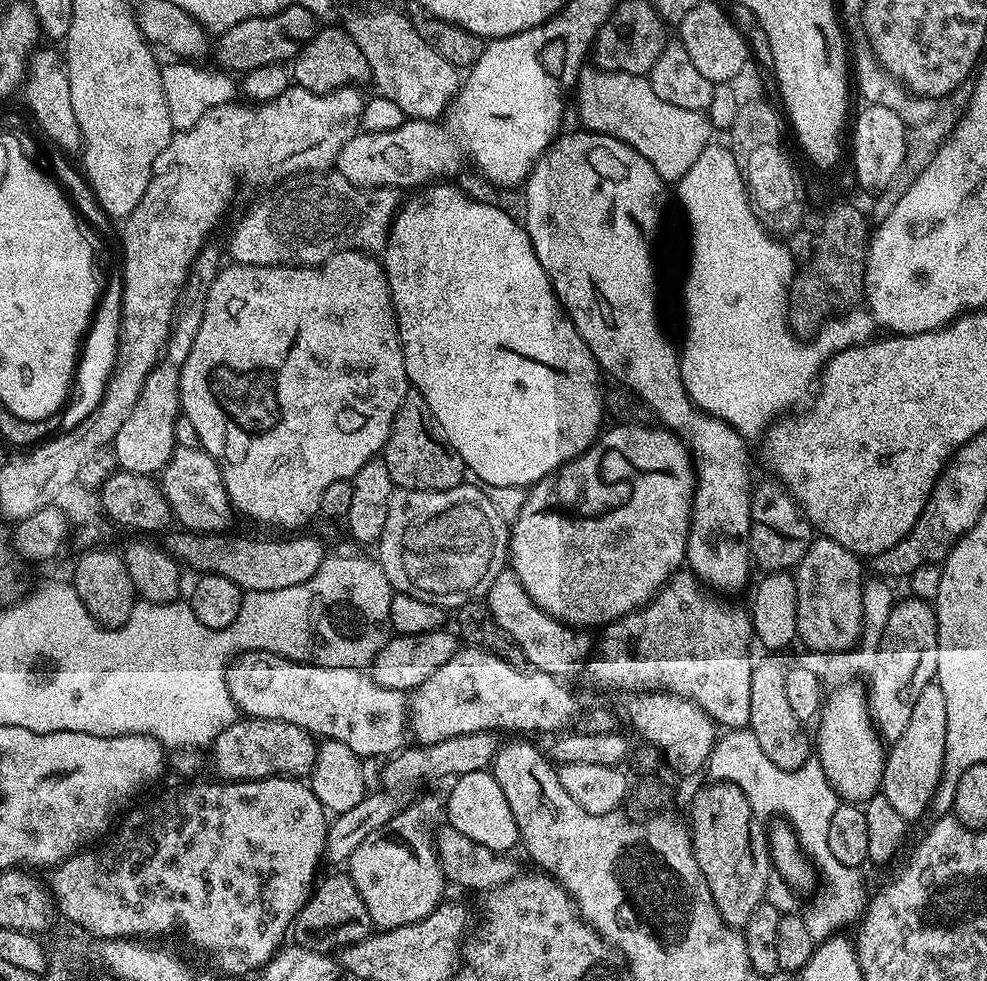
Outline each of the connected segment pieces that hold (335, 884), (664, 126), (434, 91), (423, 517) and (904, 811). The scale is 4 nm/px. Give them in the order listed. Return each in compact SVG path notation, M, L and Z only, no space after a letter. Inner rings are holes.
M343 871L334 872L336 873L333 876L326 877L324 881L321 879L313 887L311 896L304 903L304 908L296 916L296 923L290 929L291 939L295 943L325 954L345 948L347 944L362 942L374 931L366 902L362 902L362 894L358 894L358 886L354 886L351 876Z
M588 66L576 78L576 108L580 111L580 120L590 132L600 132L628 144L665 182L679 182L698 162L698 154L713 143L713 121L708 119L707 111L682 110L682 106L670 106L654 94L647 75L635 76L621 72L604 72L601 68Z
M368 8L365 12L352 12L348 16L346 31L350 34L350 38L354 38L358 50L362 50L362 58L366 58L371 83L376 83L375 91L379 95L394 102L404 112L405 117L439 121L447 113L452 100L460 91L461 73L454 66L450 66L446 58L430 50L430 46L422 42L418 30L414 30L411 19L403 11L400 12L395 12L392 8Z
M465 482L450 490L437 492L393 487L386 510L385 526L378 541L378 563L386 574L389 586L396 592L405 592L414 598L422 598L438 605L459 606L473 599L475 592L472 591L479 586L484 575L487 577L493 571L492 563L496 556L502 562L508 560L510 532L506 521L498 516L493 503L486 498L483 487L471 483Z
M933 682L918 694L918 702L914 702L914 711L910 713L910 726L906 726L902 738L887 749L884 761L882 795L890 798L894 810L898 810L904 820L915 822L924 811L929 811L934 790L940 785L945 758L946 698L939 684Z

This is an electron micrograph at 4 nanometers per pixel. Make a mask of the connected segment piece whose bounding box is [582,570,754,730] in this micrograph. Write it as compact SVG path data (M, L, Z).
M675 572L643 608L603 625L600 640L598 636L594 651L583 665L583 675L588 675L594 687L613 688L619 694L635 694L641 690L683 693L705 708L717 725L728 730L748 728L750 678L754 667L754 660L748 657L748 639L751 641L754 636L752 617L745 605L743 608L728 600L731 599L721 598L705 588L693 572Z

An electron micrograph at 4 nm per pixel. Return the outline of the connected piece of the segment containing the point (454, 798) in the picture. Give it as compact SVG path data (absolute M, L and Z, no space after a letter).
M485 770L455 777L453 784L456 785L449 790L448 800L446 796L447 823L452 824L454 830L462 830L462 834L466 834L466 838L474 838L474 842L482 842L482 846L486 846L490 850L505 854L511 853L513 851L511 848L517 847L520 831L514 822L514 814L510 814L510 802L506 802L506 794L502 794L502 786L498 786L491 771Z

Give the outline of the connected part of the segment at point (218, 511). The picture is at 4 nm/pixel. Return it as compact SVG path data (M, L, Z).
M181 448L173 450L168 464L163 472L159 473L158 483L164 491L166 502L170 506L175 523L181 529L201 534L220 534L234 517L234 509L228 502L222 476L214 458L206 454L204 449Z

